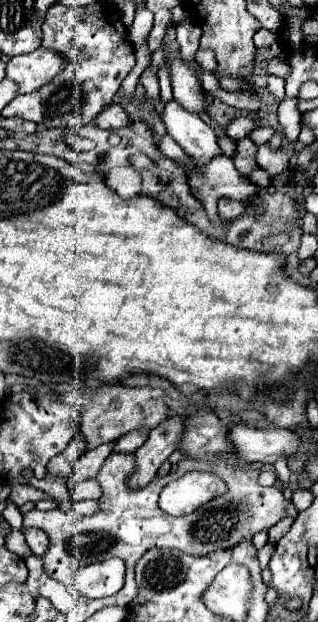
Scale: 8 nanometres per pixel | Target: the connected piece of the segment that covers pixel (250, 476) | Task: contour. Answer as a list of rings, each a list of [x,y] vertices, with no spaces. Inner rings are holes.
[[[112,453],[102,469],[98,471],[96,480],[104,489],[104,509],[98,509],[94,515],[76,515],[76,513],[64,513],[60,509],[52,511],[30,511],[24,513],[24,527],[40,527],[46,531],[50,545],[54,545],[54,563],[66,563],[66,555],[72,555],[76,561],[98,561],[108,557],[122,557],[128,565],[128,583],[124,585],[120,593],[120,605],[128,605],[138,589],[134,583],[134,565],[136,561],[154,547],[172,547],[182,549],[188,555],[208,555],[218,549],[230,549],[244,541],[250,535],[256,535],[262,529],[270,529],[284,517],[298,517],[298,509],[292,505],[292,501],[286,501],[282,491],[276,487],[262,487],[258,485],[260,471],[256,469],[240,469],[232,463],[220,461],[182,461],[176,471],[154,477],[146,487],[142,489],[130,489],[128,477],[134,471],[134,457],[128,453]],[[202,469],[216,473],[222,477],[228,485],[228,493],[216,497],[208,505],[202,505],[200,511],[192,513],[190,517],[172,517],[160,511],[158,507],[158,495],[168,481],[182,477],[188,471]]]

